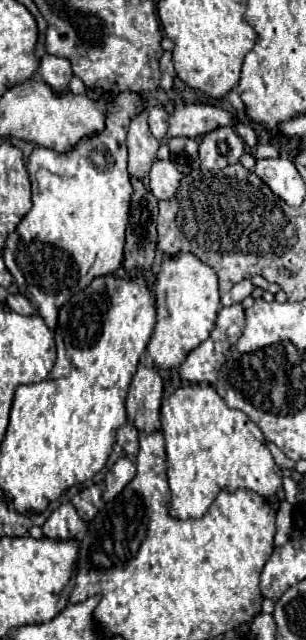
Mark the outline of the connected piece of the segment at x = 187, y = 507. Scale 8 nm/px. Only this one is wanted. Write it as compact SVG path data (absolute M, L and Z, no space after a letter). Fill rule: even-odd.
M189 384L177 388L161 406L161 432L165 436L167 452L167 480L171 488L169 514L179 520L201 518L221 490L235 492L239 488L253 490L265 498L275 496L281 488L281 468L275 464L269 448L265 446L265 436L241 410L227 408L223 398L203 384Z

